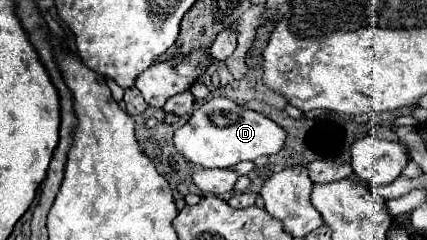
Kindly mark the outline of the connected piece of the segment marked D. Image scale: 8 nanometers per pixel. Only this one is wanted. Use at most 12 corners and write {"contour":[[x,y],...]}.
{"contour":[[209,99],[175,131],[197,167],[233,167],[277,153],[285,129]]}

